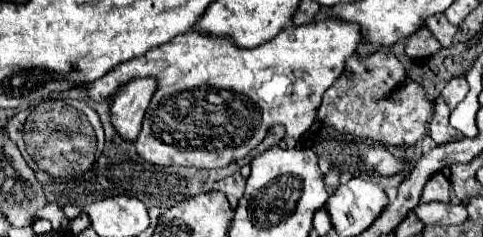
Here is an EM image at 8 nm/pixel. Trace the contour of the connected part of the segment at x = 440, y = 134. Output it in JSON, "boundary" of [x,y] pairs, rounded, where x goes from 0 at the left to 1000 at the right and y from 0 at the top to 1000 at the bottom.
{"boundary":[[[905,409],[905,426],[901,426],[901,485],[896,485],[896,511],[888,519],[888,570],[896,578],[896,595],[905,612],[959,586],[959,561],[950,561],[946,544],[938,544],[930,527],[930,485],[934,485],[934,460],[917,426],[917,409]]]}

